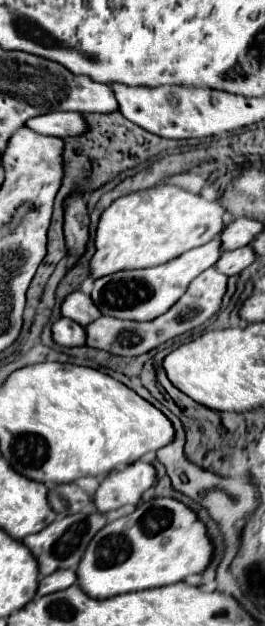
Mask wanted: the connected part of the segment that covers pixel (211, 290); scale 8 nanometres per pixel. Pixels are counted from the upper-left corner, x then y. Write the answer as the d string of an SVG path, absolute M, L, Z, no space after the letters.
M214 267L202 271L188 287L188 291L160 317L152 319L152 321L124 321L124 319L116 319L116 317L106 317L102 315L100 319L96 319L94 323L90 323L86 327L86 345L94 347L94 349L102 349L108 351L112 355L122 355L122 357L132 357L132 355L142 355L148 353L150 349L166 343L168 339L174 339L186 331L192 331L194 327L200 327L202 323L206 323L212 315L218 313L222 299L226 295L226 287L228 287L228 277L218 273Z

